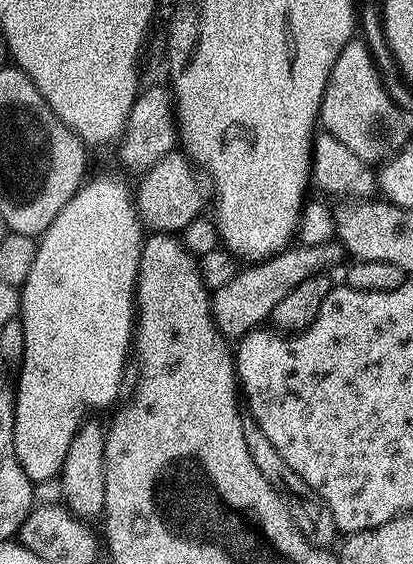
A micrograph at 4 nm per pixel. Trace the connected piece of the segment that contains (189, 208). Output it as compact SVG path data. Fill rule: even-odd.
M172 151L161 159L157 159L157 163L153 163L153 167L138 178L139 189L137 185L133 193L135 212L144 230L150 231L151 233L170 233L175 235L189 223L193 223L193 219L200 217L204 212L203 189L205 193L205 185L201 177L201 182L199 182L198 176L200 177L200 174L197 172L196 166L193 164L191 158L182 151Z

